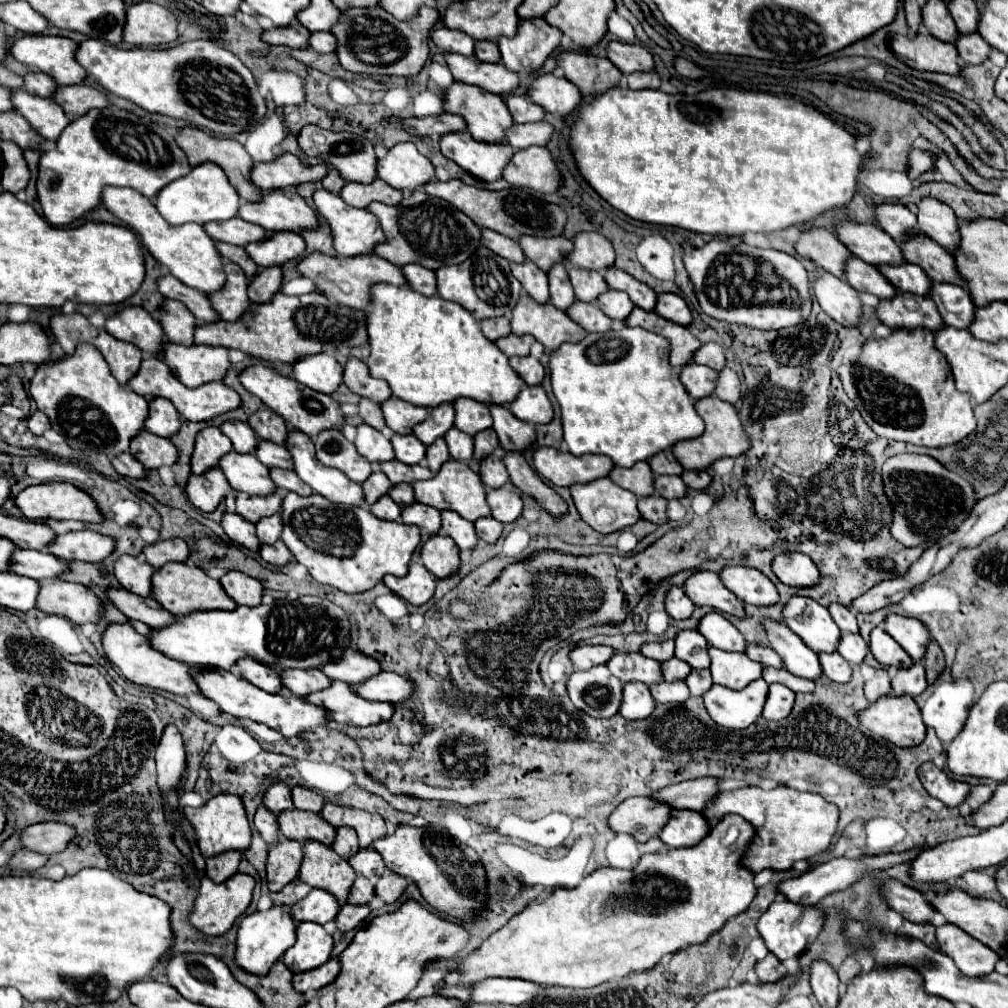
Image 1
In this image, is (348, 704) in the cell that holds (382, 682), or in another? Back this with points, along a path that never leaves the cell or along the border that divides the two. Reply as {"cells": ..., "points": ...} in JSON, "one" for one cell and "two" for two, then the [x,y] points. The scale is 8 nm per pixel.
{"cells":"two","points":[[351,686],[352,694],[358,695],[360,698],[368,699],[369,701],[380,701],[394,704]]}

